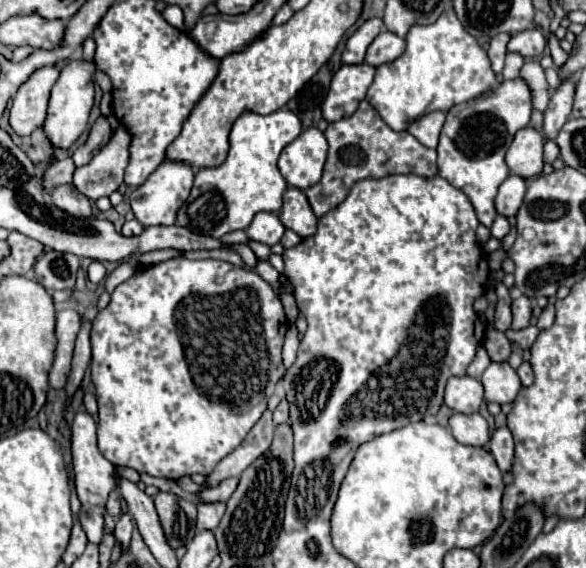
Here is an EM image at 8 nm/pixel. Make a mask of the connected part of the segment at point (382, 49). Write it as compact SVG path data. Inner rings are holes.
M384 30L384 32L380 32L380 34L374 38L374 42L370 44L370 48L368 48L368 52L366 52L366 64L370 64L370 66L376 68L376 66L382 66L382 64L386 64L386 62L392 62L392 60L396 60L398 56L402 56L404 48L406 48L404 38L396 36L394 32Z

